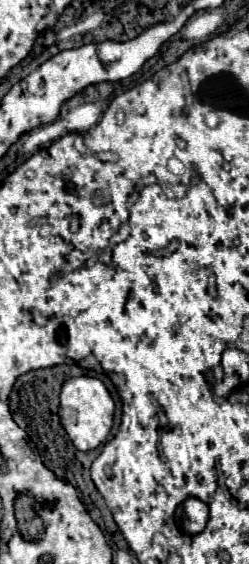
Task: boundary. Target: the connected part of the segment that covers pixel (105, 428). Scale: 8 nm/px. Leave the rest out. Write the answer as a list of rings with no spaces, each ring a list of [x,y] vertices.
[[[78,376],[64,382],[60,392],[60,424],[64,426],[66,434],[74,442],[74,446],[82,452],[94,450],[105,443],[110,436],[114,418],[114,400],[106,386],[92,376]]]

